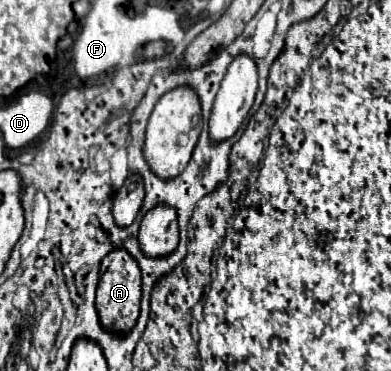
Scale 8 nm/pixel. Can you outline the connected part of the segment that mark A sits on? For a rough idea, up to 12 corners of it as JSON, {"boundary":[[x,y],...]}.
{"boundary":[[126,249],[102,259],[96,307],[106,329],[140,313],[140,267]]}

